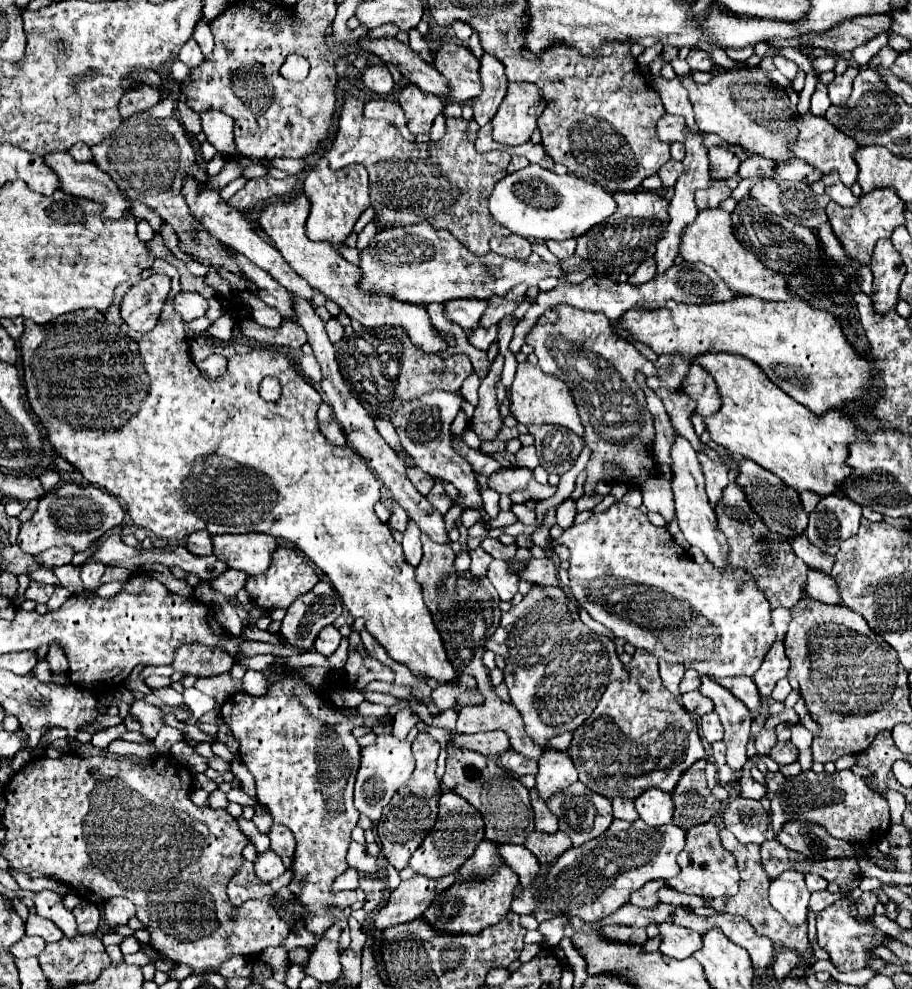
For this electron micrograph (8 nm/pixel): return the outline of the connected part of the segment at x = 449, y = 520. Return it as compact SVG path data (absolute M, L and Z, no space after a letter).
M454 505L449 509L447 514L444 515L444 522L447 532L451 530L452 526L455 524L456 520L459 519L460 514L464 509L466 509L464 506Z

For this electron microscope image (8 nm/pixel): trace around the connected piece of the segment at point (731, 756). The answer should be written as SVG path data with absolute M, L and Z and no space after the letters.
M701 676L699 692L713 700L715 712L725 728L723 742L727 744L727 764L733 772L739 772L747 762L745 750L751 738L751 712L747 710L747 706L743 706L743 702L735 700L735 696L729 694L729 690L715 684L715 680L711 680L709 676Z

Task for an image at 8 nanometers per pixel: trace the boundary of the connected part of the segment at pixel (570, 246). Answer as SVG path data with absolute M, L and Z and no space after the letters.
M569 238L569 240L551 240L551 242L545 242L547 244L547 248L559 258L559 260L565 260L565 258L569 258L569 256L573 256L575 254L575 240L573 238Z

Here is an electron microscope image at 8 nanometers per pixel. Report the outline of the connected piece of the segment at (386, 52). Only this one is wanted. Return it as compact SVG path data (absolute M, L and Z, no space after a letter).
M369 36L359 40L359 48L371 50L373 54L377 54L379 58L393 62L399 72L413 82L415 86L419 86L419 90L423 90L425 94L435 94L439 98L449 98L449 86L447 80L427 62L423 62L415 52L411 52L409 46L401 44L395 38L381 38L381 40L371 40Z

